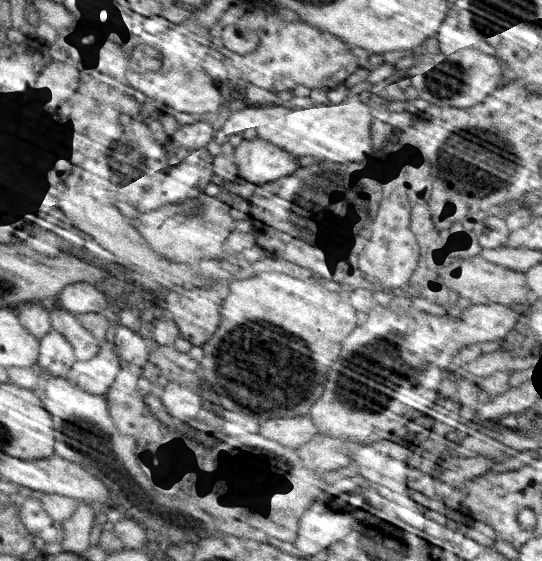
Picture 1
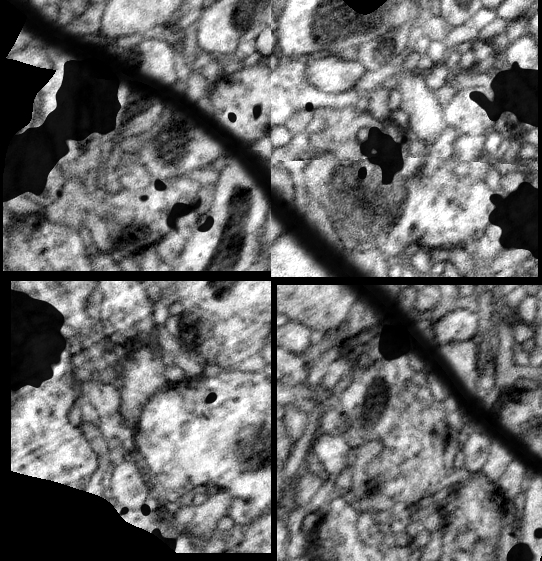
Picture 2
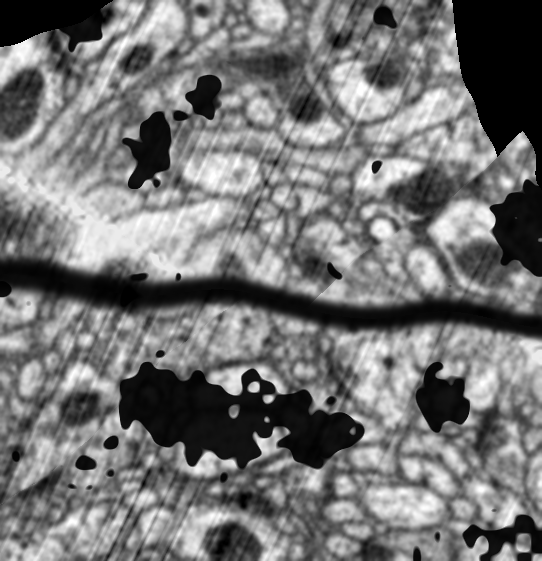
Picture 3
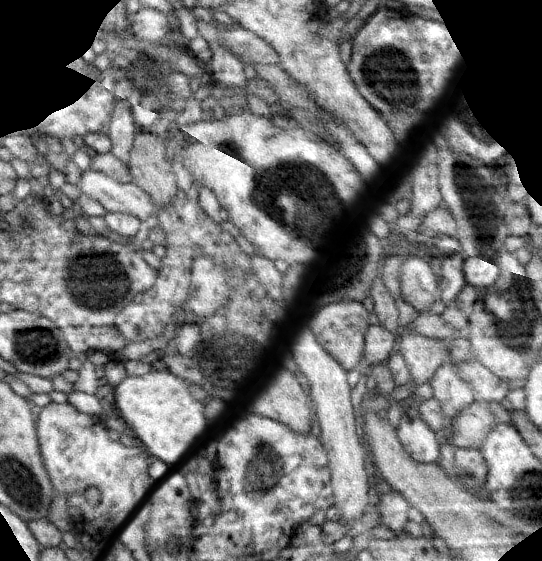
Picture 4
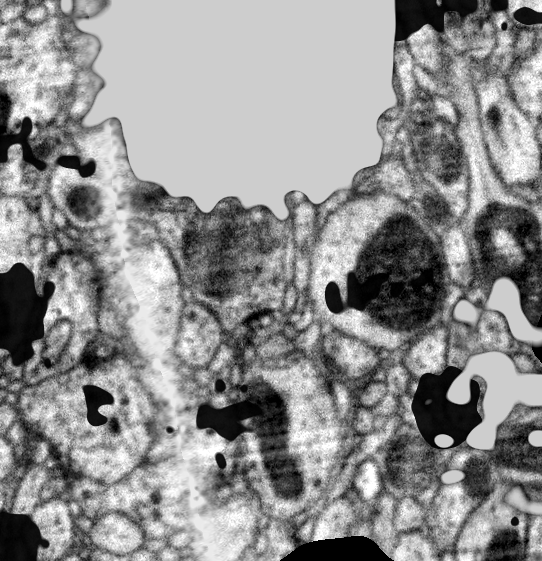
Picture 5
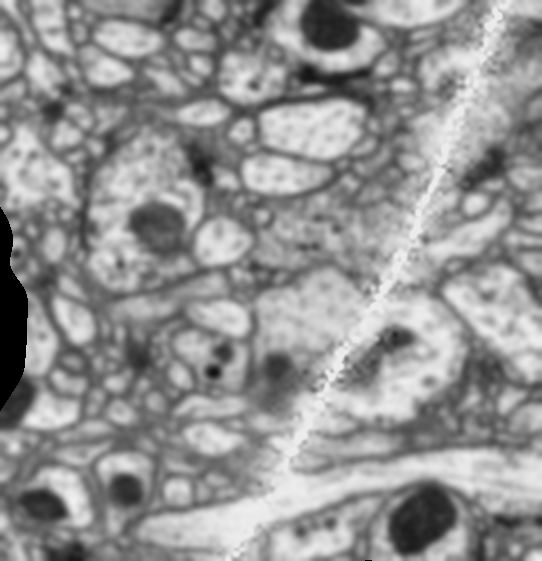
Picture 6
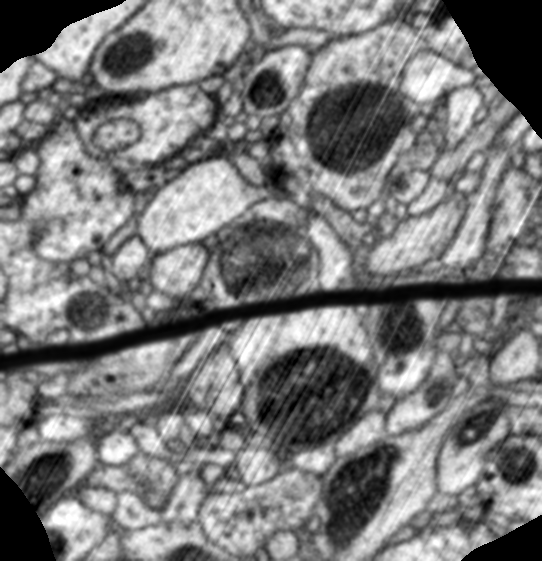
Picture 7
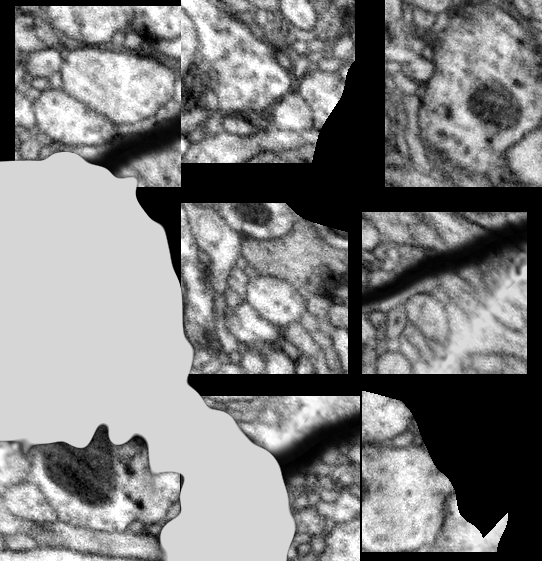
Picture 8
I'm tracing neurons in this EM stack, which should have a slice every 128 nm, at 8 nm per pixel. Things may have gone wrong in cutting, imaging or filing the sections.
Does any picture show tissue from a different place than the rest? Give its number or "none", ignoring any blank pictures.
none

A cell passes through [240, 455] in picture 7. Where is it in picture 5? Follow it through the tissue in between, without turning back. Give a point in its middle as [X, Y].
[425, 355]

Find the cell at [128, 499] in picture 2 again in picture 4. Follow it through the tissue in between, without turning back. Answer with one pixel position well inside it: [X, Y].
[147, 24]

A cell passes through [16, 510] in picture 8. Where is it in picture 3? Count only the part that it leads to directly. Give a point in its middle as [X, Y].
[112, 198]

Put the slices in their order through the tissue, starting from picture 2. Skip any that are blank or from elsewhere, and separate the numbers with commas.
2, 3, 6, 8, 4, 1, 7, 5

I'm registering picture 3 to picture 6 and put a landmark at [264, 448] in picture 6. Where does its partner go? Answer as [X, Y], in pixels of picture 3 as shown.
[185, 167]

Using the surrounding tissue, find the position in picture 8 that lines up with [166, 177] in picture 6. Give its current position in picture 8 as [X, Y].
[518, 69]

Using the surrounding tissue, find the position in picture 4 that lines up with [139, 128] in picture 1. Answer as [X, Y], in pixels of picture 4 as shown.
[229, 505]

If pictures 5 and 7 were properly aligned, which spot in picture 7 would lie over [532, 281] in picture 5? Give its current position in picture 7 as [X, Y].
[364, 522]

